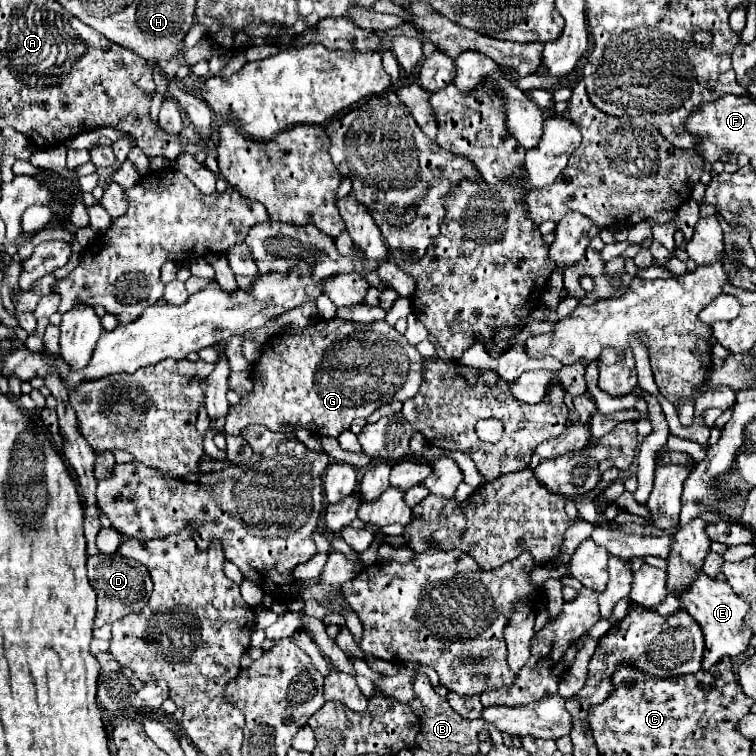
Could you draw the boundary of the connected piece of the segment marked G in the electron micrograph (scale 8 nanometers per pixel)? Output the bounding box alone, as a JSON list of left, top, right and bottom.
[225,318,423,436]

